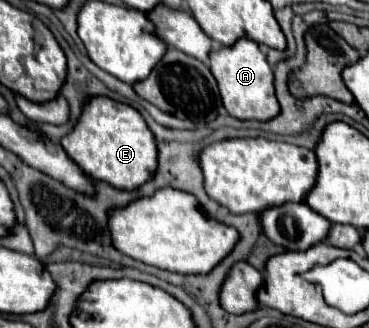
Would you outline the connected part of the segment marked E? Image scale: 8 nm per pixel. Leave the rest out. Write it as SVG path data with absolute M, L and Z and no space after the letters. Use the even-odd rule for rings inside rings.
M92 97L84 105L78 125L60 143L88 175L116 189L138 189L156 173L156 139L144 117L132 105L108 97Z

